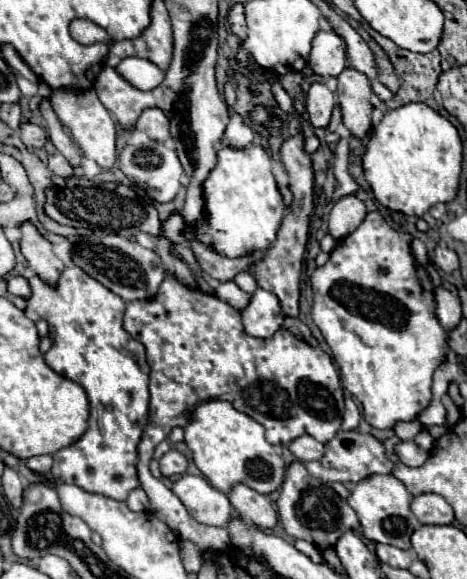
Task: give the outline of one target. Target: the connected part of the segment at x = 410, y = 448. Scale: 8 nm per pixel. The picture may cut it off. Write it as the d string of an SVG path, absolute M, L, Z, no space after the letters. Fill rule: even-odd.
M399 442L395 446L395 454L405 466L421 466L429 458L429 452L419 448L415 442Z

